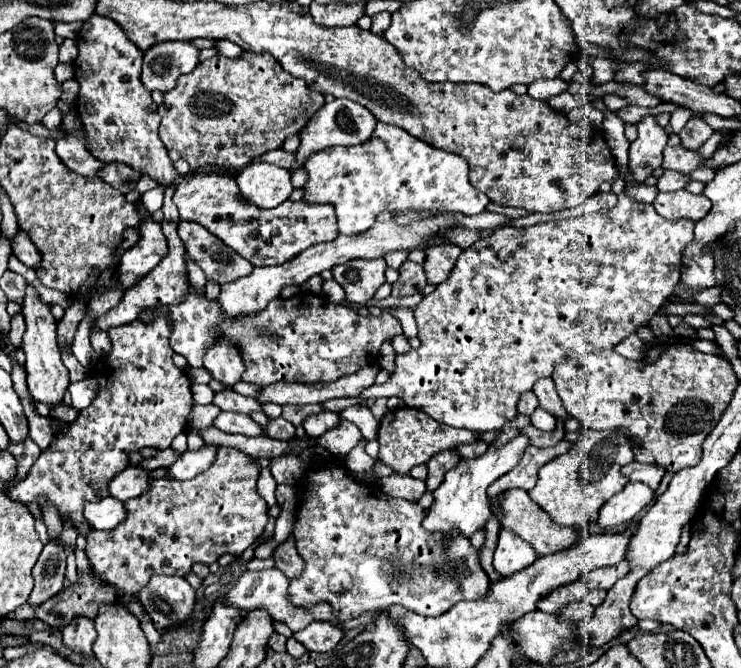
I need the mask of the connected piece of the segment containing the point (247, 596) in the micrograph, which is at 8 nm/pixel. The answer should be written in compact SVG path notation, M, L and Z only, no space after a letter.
M262 570L262 572L244 572L238 582L234 582L234 586L230 586L230 590L226 592L226 598L232 606L240 608L240 610L254 610L256 608L266 609L274 621L286 622L288 628L292 632L302 630L306 624L310 624L314 620L314 616L310 612L302 612L288 601L288 578L276 570Z

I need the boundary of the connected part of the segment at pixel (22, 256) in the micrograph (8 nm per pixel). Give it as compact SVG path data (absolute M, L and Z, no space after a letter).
M18 232L18 236L14 238L14 242L12 242L12 252L14 252L14 256L16 256L22 264L26 264L26 266L30 266L30 268L36 268L36 266L40 264L40 252L38 252L36 246L30 242L30 238L24 236L24 232Z

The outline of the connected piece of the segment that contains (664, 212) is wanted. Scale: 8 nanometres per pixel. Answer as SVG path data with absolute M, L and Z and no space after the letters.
M686 188L674 190L674 192L660 192L654 200L656 212L668 220L678 218L690 218L690 220L702 220L712 204L704 194L692 194Z

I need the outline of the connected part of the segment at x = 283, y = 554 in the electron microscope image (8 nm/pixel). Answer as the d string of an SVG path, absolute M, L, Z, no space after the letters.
M288 536L282 544L278 544L276 550L274 550L274 554L272 554L272 558L276 562L276 568L280 568L288 578L300 576L300 572L304 568L304 560L296 552L294 536Z

